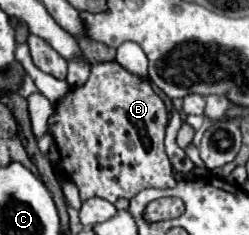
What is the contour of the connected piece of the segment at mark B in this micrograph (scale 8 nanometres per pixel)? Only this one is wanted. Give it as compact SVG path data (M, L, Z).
M118 62L92 66L90 78L78 88L70 88L64 98L54 106L48 118L48 130L56 140L60 152L60 164L70 182L76 184L80 200L100 196L108 202L118 198L132 198L144 188L172 188L176 184L174 170L164 150L164 132L168 124L168 110L162 98L152 90L146 78L134 76Z

